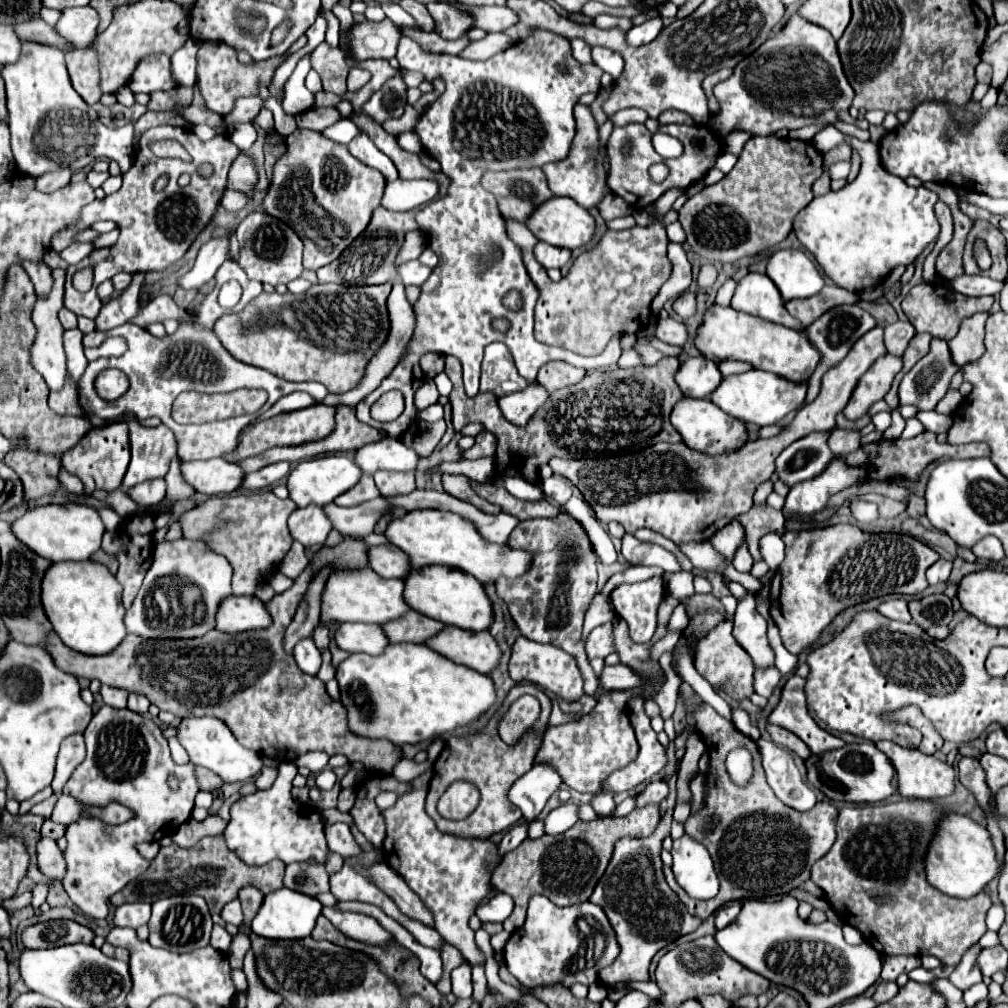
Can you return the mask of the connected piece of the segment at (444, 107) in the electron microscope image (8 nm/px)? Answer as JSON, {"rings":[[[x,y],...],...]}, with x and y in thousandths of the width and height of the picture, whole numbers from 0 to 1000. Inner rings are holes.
{"rings":[[[530,32],[522,40],[476,62],[446,54],[425,53],[409,38],[399,36],[393,58],[397,67],[419,71],[425,81],[438,77],[442,83],[442,91],[417,115],[411,131],[421,149],[438,163],[438,171],[448,181],[442,196],[431,198],[431,202],[421,204],[413,212],[417,226],[427,228],[425,242],[435,252],[437,260],[423,282],[419,282],[419,292],[411,302],[413,327],[407,349],[389,367],[389,371],[355,401],[355,417],[383,429],[387,435],[397,435],[413,417],[411,389],[421,380],[415,357],[423,349],[448,351],[458,359],[460,385],[464,393],[474,391],[478,349],[480,343],[492,337],[506,345],[512,365],[522,377],[530,377],[534,367],[546,357],[593,367],[609,365],[615,355],[615,333],[611,333],[601,347],[589,355],[579,355],[558,345],[546,345],[530,335],[528,319],[534,288],[518,262],[516,246],[510,244],[502,232],[502,218],[494,208],[490,192],[476,185],[476,177],[484,169],[530,167],[562,157],[571,125],[569,105],[577,93],[591,91],[595,87],[597,69],[591,63],[571,62],[567,58],[565,42],[546,32]],[[486,242],[494,242],[498,246],[498,258],[476,272],[476,268],[470,266],[470,258],[474,252],[482,252]],[[506,288],[512,288],[518,294],[516,308],[500,304],[498,298]],[[494,313],[506,317],[508,323],[504,329],[488,327],[486,319]],[[385,387],[397,387],[401,391],[403,407],[391,419],[377,421],[367,415],[367,403]]]}

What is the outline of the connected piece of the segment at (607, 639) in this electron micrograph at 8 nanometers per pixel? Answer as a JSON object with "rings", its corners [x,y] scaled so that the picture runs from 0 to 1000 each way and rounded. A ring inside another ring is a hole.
{"rings":[[[601,617],[589,623],[581,635],[581,649],[583,653],[601,653],[609,647],[609,631],[607,631],[607,617]]]}

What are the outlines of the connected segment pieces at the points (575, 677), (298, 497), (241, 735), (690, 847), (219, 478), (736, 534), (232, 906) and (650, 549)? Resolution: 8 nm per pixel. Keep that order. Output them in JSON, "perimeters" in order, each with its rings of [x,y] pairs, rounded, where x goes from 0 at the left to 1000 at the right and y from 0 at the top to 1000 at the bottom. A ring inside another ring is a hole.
{"perimeters":[[[[514,631],[512,639],[508,641],[508,653],[506,653],[506,671],[510,677],[528,677],[534,679],[540,685],[548,685],[560,694],[573,694],[577,690],[579,673],[573,663],[573,657],[567,649],[562,649],[558,643],[550,639],[536,639],[528,637],[520,631]]],[[[319,452],[319,454],[310,454],[298,458],[286,472],[286,486],[288,486],[288,496],[294,498],[296,504],[306,502],[308,498],[312,500],[327,500],[333,492],[345,488],[349,482],[355,480],[355,476],[361,472],[361,468],[355,464],[355,460],[343,452]]],[[[341,532],[337,540],[329,544],[321,542],[319,546],[315,546],[315,550],[304,562],[304,565],[292,575],[292,581],[280,589],[274,589],[264,599],[268,603],[268,609],[272,611],[272,623],[266,623],[264,627],[242,627],[240,631],[228,631],[216,625],[208,625],[204,631],[192,635],[155,635],[155,637],[127,629],[125,635],[113,647],[109,647],[109,651],[81,651],[79,647],[65,643],[62,635],[58,635],[58,631],[50,631],[48,647],[60,665],[75,673],[99,675],[101,679],[113,683],[121,683],[133,688],[143,688],[159,704],[167,704],[177,712],[214,710],[226,718],[226,722],[236,730],[238,738],[244,738],[244,742],[254,744],[258,750],[276,750],[278,756],[290,756],[302,746],[317,744],[323,746],[325,750],[341,748],[345,756],[359,756],[359,758],[371,758],[371,754],[397,754],[399,746],[391,742],[391,738],[387,738],[385,734],[363,734],[359,730],[351,730],[343,722],[343,704],[339,702],[339,698],[323,688],[321,679],[313,671],[300,669],[294,657],[290,653],[286,655],[286,651],[280,647],[282,625],[290,617],[296,599],[304,591],[312,567],[315,567],[321,562],[327,562],[331,567],[335,567],[335,563],[339,565],[363,563],[365,540],[361,540],[355,532]]],[[[679,827],[677,831],[669,833],[667,851],[671,875],[681,883],[683,889],[701,893],[705,891],[707,882],[713,882],[712,867],[696,835]]],[[[220,454],[212,456],[200,456],[200,458],[183,458],[181,470],[185,476],[192,482],[194,488],[216,492],[216,490],[228,490],[240,484],[242,480],[242,466],[232,460],[224,458]]],[[[724,518],[720,524],[716,524],[714,528],[710,528],[706,532],[706,542],[708,546],[724,560],[728,556],[730,546],[736,542],[738,538],[738,524],[732,518]]],[[[234,891],[234,893],[230,893],[228,897],[224,897],[222,899],[222,903],[218,905],[218,909],[222,911],[222,915],[230,915],[230,917],[234,917],[234,919],[238,919],[240,917],[240,899],[238,899],[238,893]]],[[[619,530],[617,534],[617,552],[627,560],[627,562],[653,562],[661,567],[673,567],[675,562],[663,546],[659,546],[653,540],[645,538],[635,538],[627,530]]]]}

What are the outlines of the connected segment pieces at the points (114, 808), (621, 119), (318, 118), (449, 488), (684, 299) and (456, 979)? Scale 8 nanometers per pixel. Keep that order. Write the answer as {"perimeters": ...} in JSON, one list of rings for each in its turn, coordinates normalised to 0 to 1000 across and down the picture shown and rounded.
{"perimeters":[[[[109,796],[101,802],[91,802],[91,810],[97,810],[107,817],[119,817],[119,815],[129,813],[129,810],[133,810],[133,806],[117,796]]],[[[621,107],[621,109],[607,113],[609,125],[617,125],[617,123],[625,123],[625,121],[639,121],[641,117],[643,117],[643,113],[635,107]]],[[[308,107],[300,113],[296,113],[294,121],[296,121],[296,127],[306,127],[306,129],[319,131],[323,125],[331,123],[337,117],[339,115],[335,113],[333,107]]],[[[440,470],[438,472],[438,480],[440,480],[440,486],[444,490],[448,490],[450,494],[454,496],[460,496],[460,498],[466,498],[470,500],[472,504],[476,504],[478,508],[482,510],[496,510],[498,506],[486,498],[482,498],[480,494],[476,494],[472,490],[472,486],[466,482],[466,476],[462,472],[450,472],[450,470]]],[[[683,290],[677,292],[673,298],[669,298],[667,306],[669,306],[669,310],[671,310],[673,313],[677,313],[679,317],[685,315],[685,313],[688,313],[688,312],[690,312],[690,296],[688,296],[688,292],[683,292]]],[[[458,956],[448,962],[448,986],[452,990],[468,990],[468,974],[466,974],[466,956]]]]}

